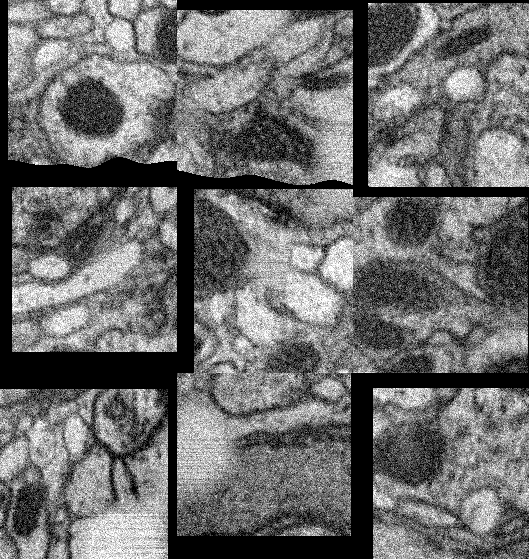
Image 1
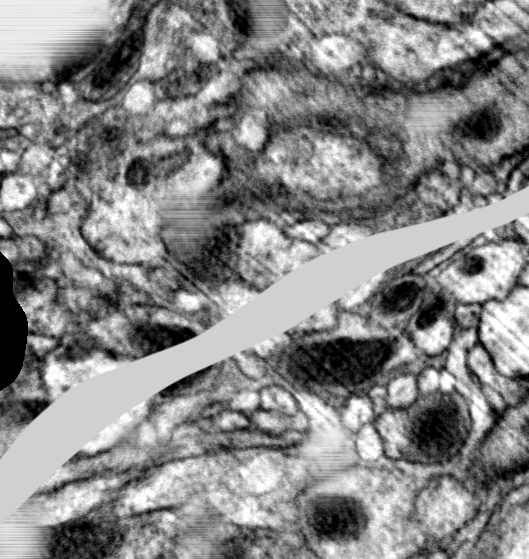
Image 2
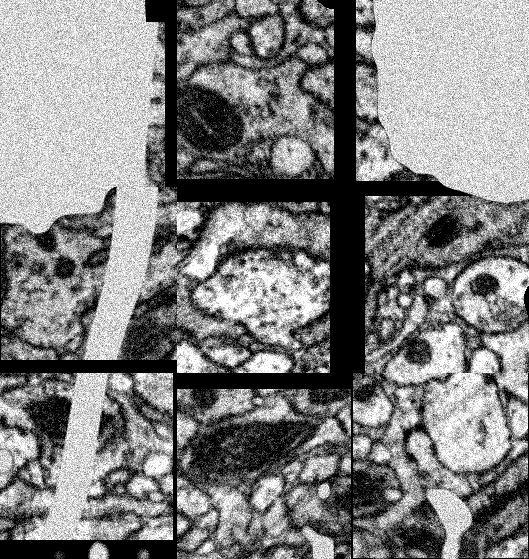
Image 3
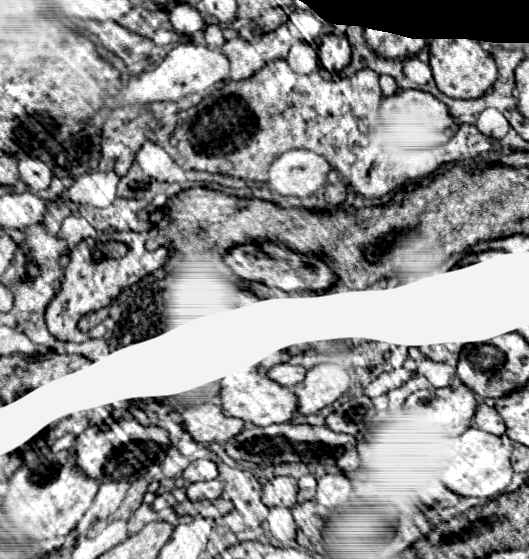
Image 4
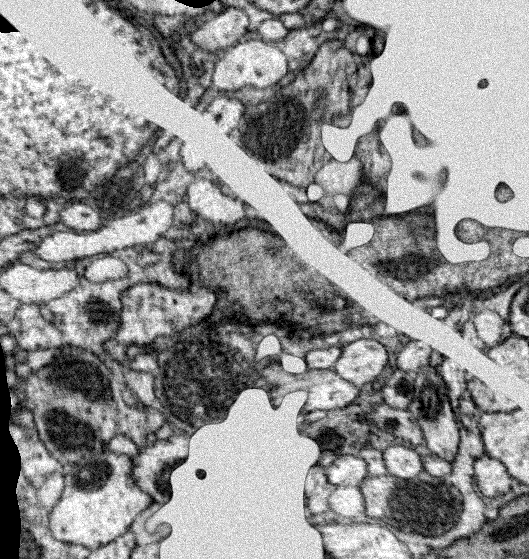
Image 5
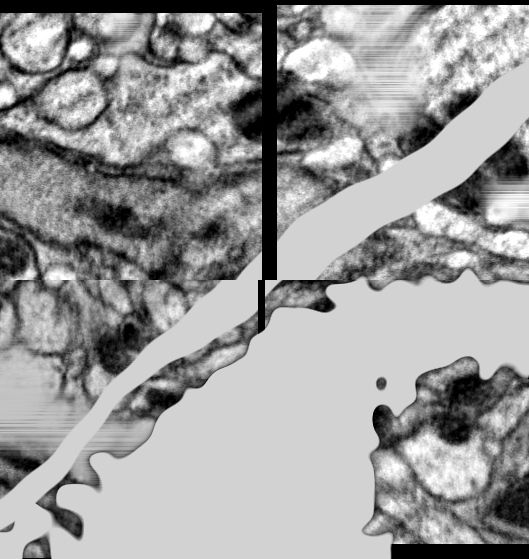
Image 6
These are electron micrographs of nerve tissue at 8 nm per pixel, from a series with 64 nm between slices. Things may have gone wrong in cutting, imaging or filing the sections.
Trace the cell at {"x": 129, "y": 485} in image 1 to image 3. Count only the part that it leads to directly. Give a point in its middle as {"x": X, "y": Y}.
{"x": 482, "y": 364}

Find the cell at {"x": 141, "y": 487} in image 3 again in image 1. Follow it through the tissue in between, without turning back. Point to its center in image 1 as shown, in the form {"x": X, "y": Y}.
{"x": 32, "y": 12}

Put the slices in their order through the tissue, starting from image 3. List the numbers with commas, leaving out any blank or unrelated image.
3, 2, 4, 6, 5, 1

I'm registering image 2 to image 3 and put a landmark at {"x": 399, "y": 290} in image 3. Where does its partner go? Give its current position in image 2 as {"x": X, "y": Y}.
{"x": 443, "y": 179}

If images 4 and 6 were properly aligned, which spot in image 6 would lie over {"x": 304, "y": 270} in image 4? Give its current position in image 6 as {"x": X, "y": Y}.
{"x": 180, "y": 242}

